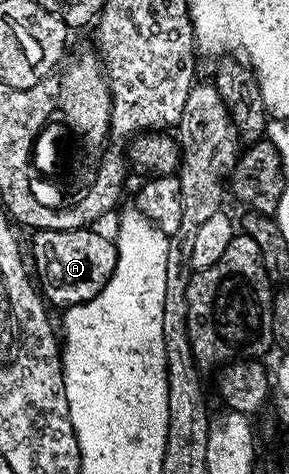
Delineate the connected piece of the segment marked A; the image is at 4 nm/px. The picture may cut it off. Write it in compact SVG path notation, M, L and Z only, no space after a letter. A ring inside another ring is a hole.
M93 227L83 229L38 229L32 234L33 261L31 257L31 269L35 274L36 284L39 286L44 300L50 306L81 305L84 301L95 299L95 295L99 295L99 291L103 291L103 287L111 279L117 262L117 246L110 238L108 241L103 234L96 233L95 230L96 228Z

